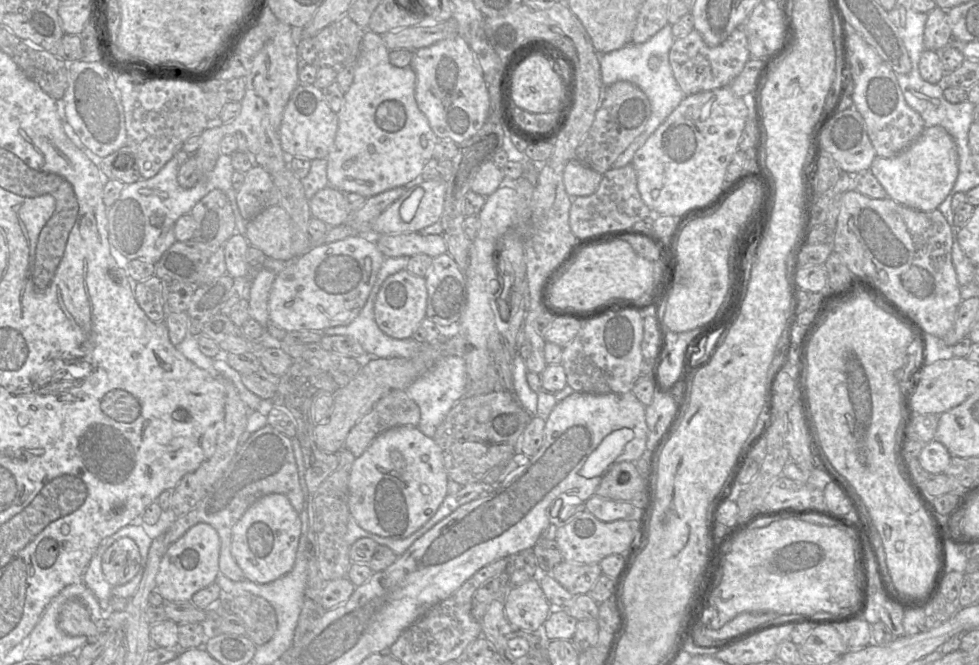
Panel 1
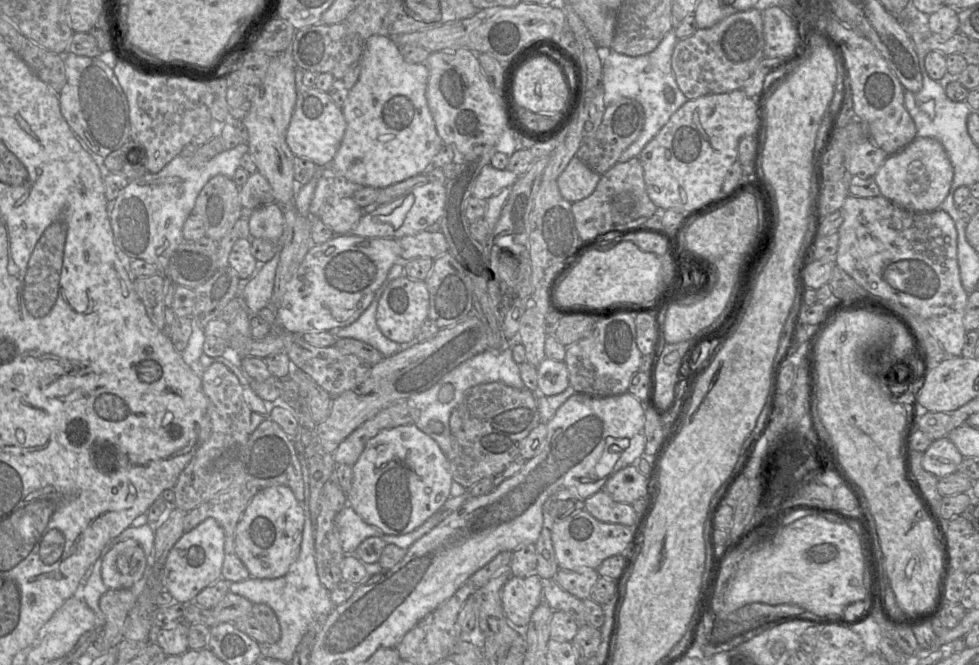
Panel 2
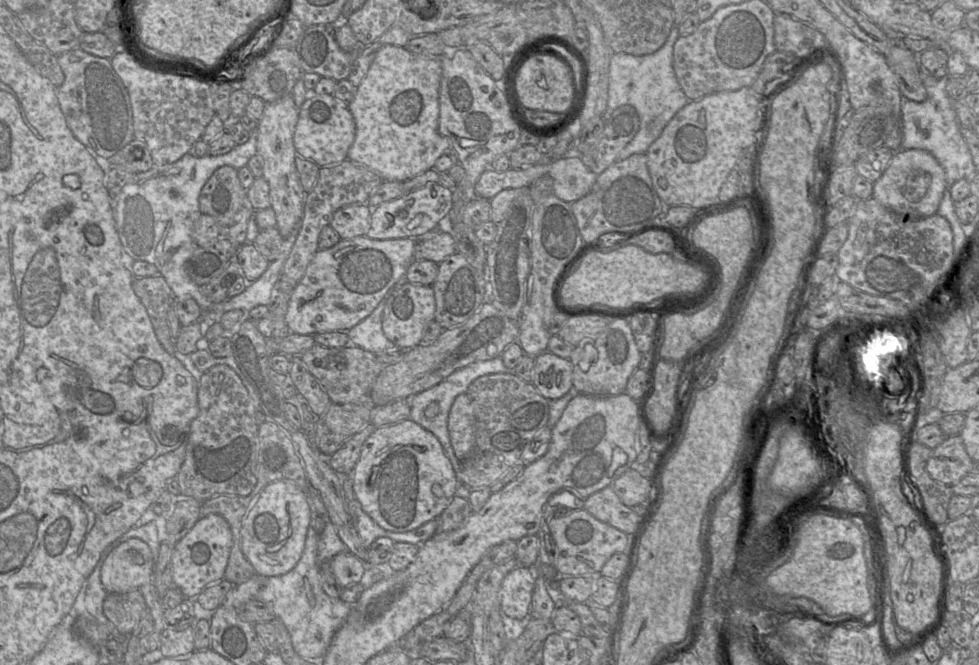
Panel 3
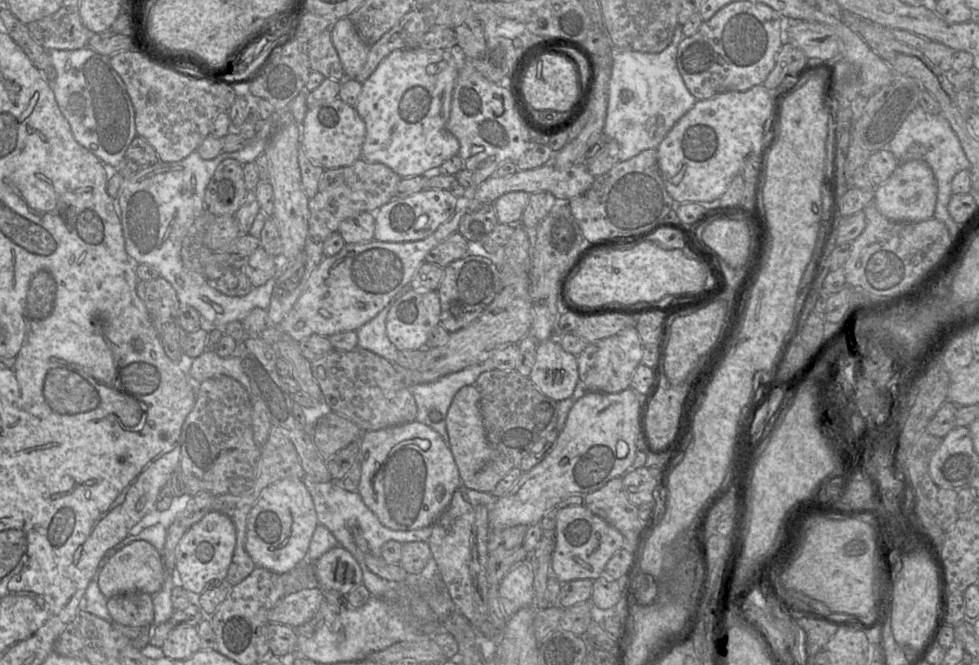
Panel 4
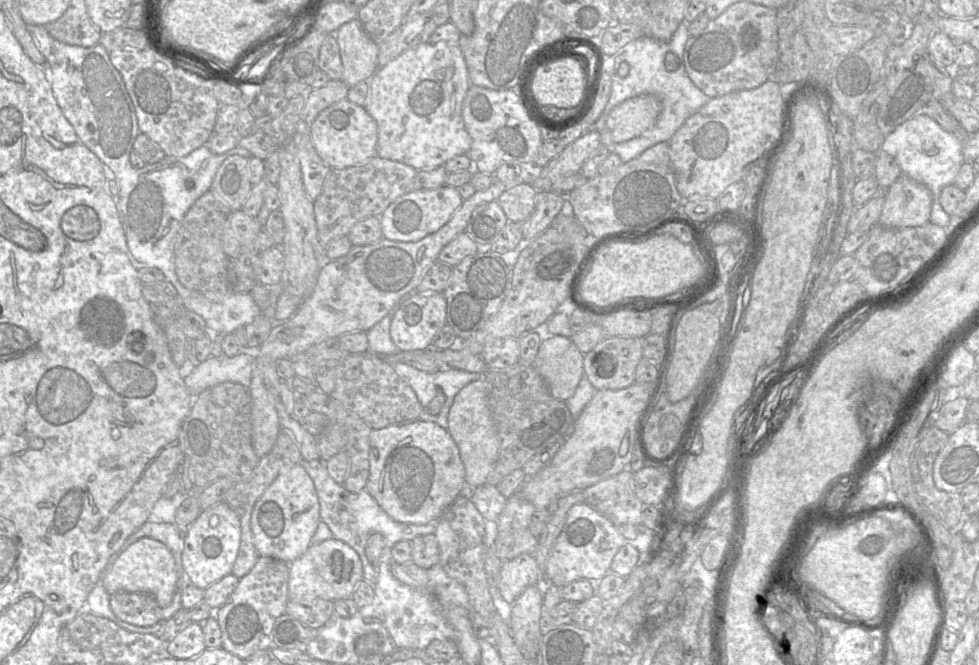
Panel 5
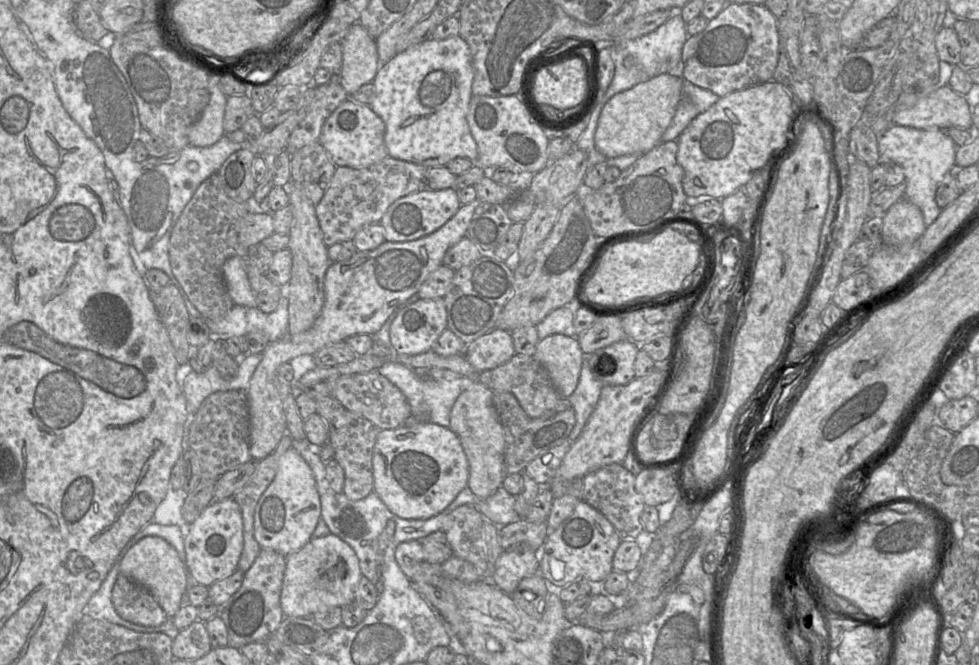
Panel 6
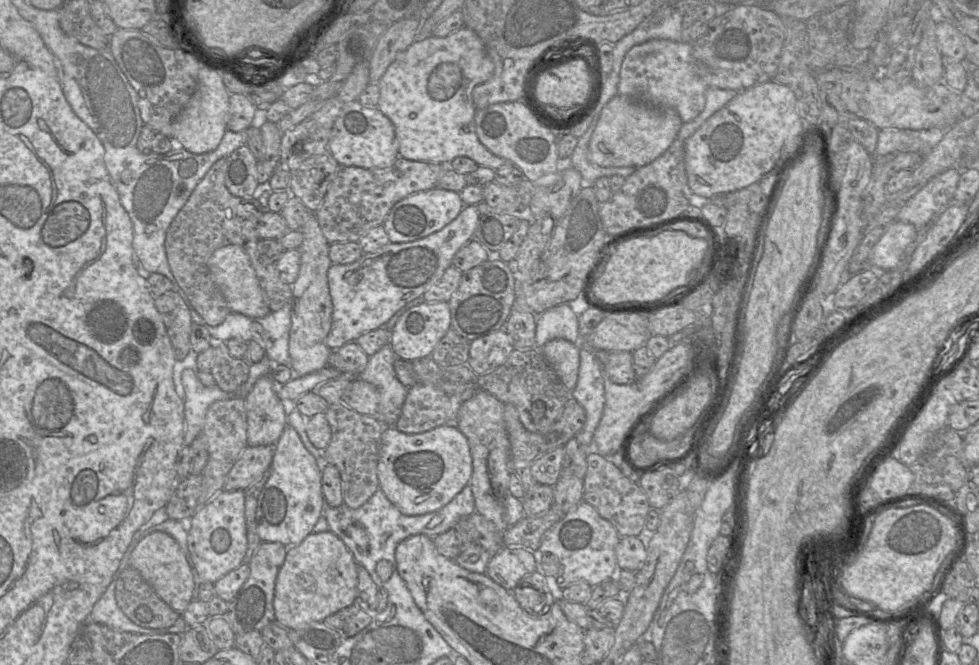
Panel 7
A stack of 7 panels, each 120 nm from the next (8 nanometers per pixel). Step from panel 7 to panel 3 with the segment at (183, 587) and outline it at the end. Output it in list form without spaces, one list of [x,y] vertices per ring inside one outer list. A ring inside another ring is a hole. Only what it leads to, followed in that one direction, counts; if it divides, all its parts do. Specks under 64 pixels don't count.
[[[130,538],[106,557],[100,580],[107,593],[125,593],[147,583],[154,570],[154,558],[147,543]]]

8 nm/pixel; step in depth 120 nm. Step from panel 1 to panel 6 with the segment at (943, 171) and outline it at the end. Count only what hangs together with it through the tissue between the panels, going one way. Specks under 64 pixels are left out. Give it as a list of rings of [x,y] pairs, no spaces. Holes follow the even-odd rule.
[[[902,198],[883,217],[881,241],[888,245],[914,242],[921,238],[925,229],[919,207]]]

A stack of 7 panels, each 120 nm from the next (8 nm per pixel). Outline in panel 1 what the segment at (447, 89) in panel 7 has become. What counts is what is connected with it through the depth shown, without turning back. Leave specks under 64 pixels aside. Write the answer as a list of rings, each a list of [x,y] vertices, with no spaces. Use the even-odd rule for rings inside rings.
[[[365,30],[361,52],[355,63],[353,82],[349,90],[344,94],[344,100],[339,112],[336,113],[338,117],[338,129],[334,144],[327,156],[328,186],[332,186],[343,193],[354,192],[369,198],[396,187],[414,185],[415,183],[425,181],[420,180],[420,175],[422,174],[427,163],[433,158],[434,148],[439,140],[432,131],[427,117],[421,112],[417,105],[415,98],[416,74],[414,70],[411,67],[400,68],[392,65],[389,59],[389,54],[390,50],[385,46],[382,36],[370,30]]]

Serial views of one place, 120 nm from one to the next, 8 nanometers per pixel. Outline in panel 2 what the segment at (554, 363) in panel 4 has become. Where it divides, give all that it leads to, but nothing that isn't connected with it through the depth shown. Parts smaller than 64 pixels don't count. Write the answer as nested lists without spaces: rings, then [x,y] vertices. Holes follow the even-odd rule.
[[[547,357],[537,367],[537,379],[538,393],[544,396],[560,394],[570,385],[565,362]]]

